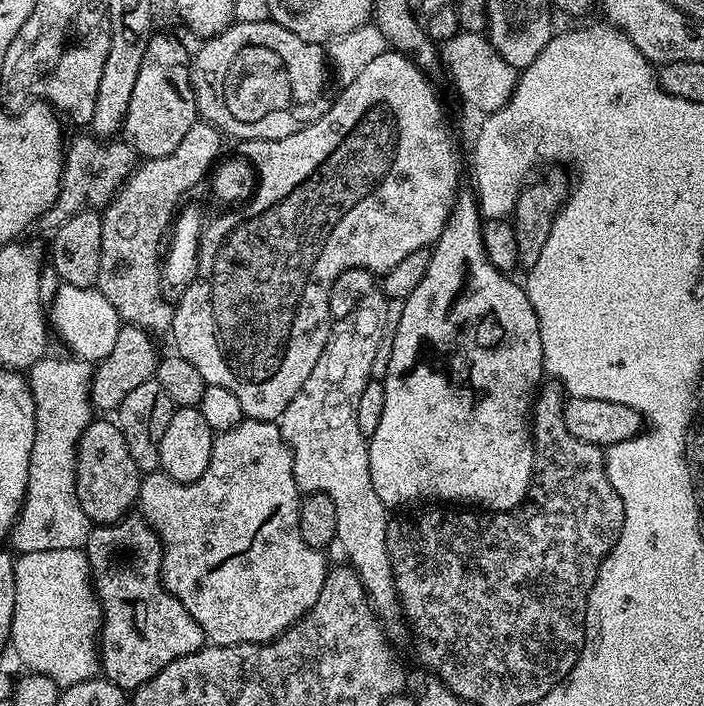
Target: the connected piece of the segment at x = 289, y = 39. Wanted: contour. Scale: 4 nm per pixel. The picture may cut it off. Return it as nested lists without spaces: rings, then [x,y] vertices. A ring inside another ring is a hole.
[[[272,19],[262,22],[233,22],[228,25],[228,29],[211,36],[203,41],[204,44],[197,52],[194,52],[194,59],[190,64],[190,75],[192,86],[196,89],[196,111],[207,123],[213,124],[215,128],[222,130],[225,137],[237,136],[237,141],[246,140],[281,140],[298,130],[302,130],[306,125],[313,124],[316,120],[321,120],[328,113],[330,107],[330,96],[324,93],[324,79],[330,76],[329,69],[326,67],[326,52],[320,44],[311,44],[298,34],[286,30],[280,24],[276,24]]]

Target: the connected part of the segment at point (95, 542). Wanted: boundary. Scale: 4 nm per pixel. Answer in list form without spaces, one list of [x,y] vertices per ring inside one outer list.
[[[129,514],[116,524],[102,524],[93,527],[86,545],[86,553],[88,555],[89,566],[94,573],[95,594],[100,601],[101,614],[103,616],[98,639],[99,667],[102,669],[103,675],[111,680],[112,683],[117,684],[118,687],[125,690],[135,690],[140,685],[145,684],[150,678],[154,678],[154,674],[158,674],[166,666],[170,666],[170,662],[174,662],[186,654],[194,654],[198,649],[205,647],[206,637],[202,626],[198,626],[198,622],[194,622],[194,618],[186,610],[186,606],[182,606],[182,602],[178,602],[178,598],[174,598],[164,589],[164,581],[160,579],[160,567],[162,566],[162,558],[164,557],[164,547],[160,544],[159,534],[152,529],[143,516]]]

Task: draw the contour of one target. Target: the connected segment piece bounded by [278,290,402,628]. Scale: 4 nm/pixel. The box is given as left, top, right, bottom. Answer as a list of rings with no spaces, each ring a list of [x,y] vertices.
[[[374,290],[370,294],[366,294],[366,298],[362,298],[362,302],[358,302],[358,306],[354,306],[354,310],[350,310],[350,314],[346,314],[346,318],[335,321],[332,326],[332,333],[328,335],[326,346],[322,350],[322,358],[318,358],[318,363],[314,366],[314,370],[310,370],[310,378],[306,378],[306,382],[302,382],[302,390],[298,390],[298,394],[294,394],[294,398],[290,402],[290,406],[286,406],[286,410],[280,415],[278,421],[280,433],[285,442],[288,443],[288,449],[292,451],[292,465],[294,466],[294,478],[296,484],[300,487],[301,493],[320,493],[330,498],[334,502],[337,510],[337,534],[336,540],[338,544],[344,547],[344,552],[348,555],[347,563],[356,571],[360,577],[360,587],[363,595],[372,603],[372,608],[389,624],[390,627],[396,628],[402,624],[402,605],[400,603],[400,595],[396,593],[396,575],[392,573],[392,559],[388,553],[388,543],[386,542],[386,534],[388,533],[388,521],[390,519],[389,509],[382,502],[382,498],[378,498],[378,494],[374,494],[374,482],[370,478],[370,458],[368,457],[368,440],[358,430],[358,398],[362,398],[362,390],[366,390],[369,380],[373,379],[374,372],[372,367],[376,364],[376,355],[380,352],[380,343],[385,343],[386,333],[390,328],[390,316],[388,320],[388,307],[390,301],[383,291]]]

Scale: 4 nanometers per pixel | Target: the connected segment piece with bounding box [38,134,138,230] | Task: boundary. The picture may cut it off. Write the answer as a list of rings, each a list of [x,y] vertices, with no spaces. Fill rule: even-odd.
[[[91,134],[80,136],[67,145],[64,153],[64,173],[60,176],[58,198],[39,217],[39,227],[55,230],[74,218],[80,212],[103,210],[112,199],[120,193],[120,189],[131,179],[138,166],[138,154],[126,142],[105,142]]]

